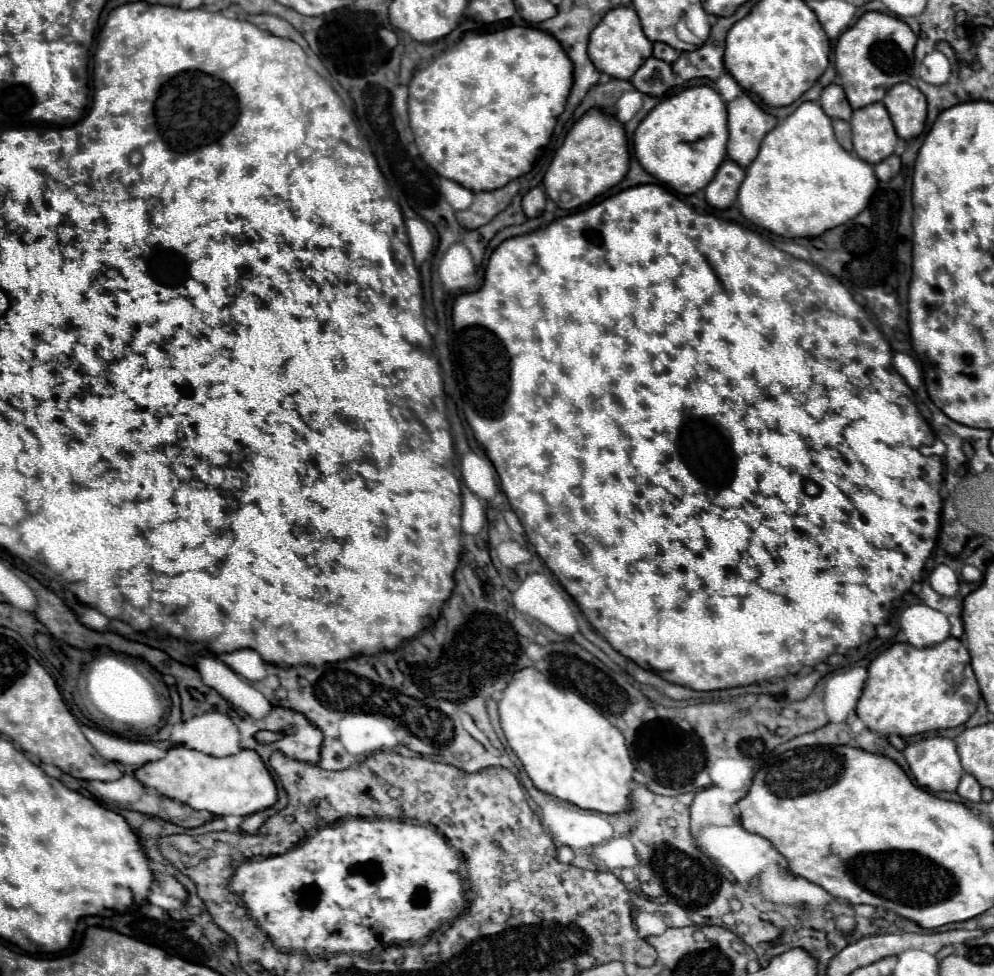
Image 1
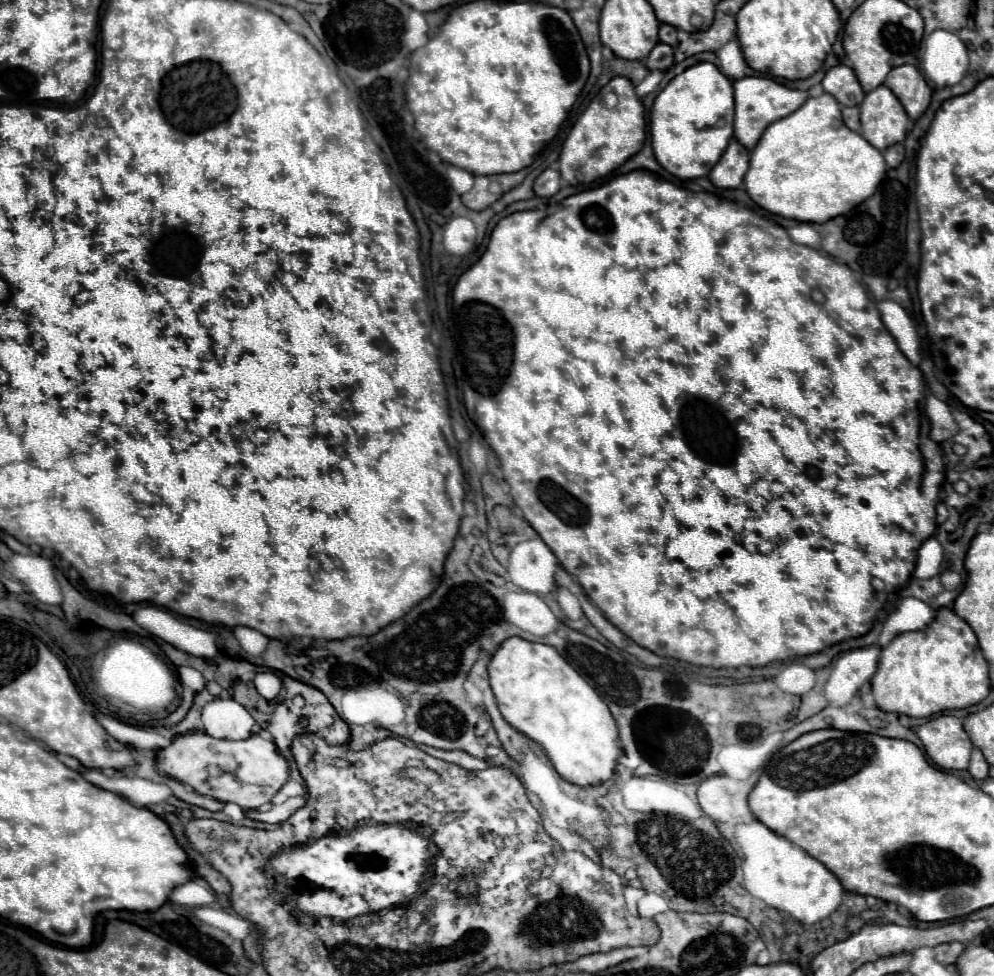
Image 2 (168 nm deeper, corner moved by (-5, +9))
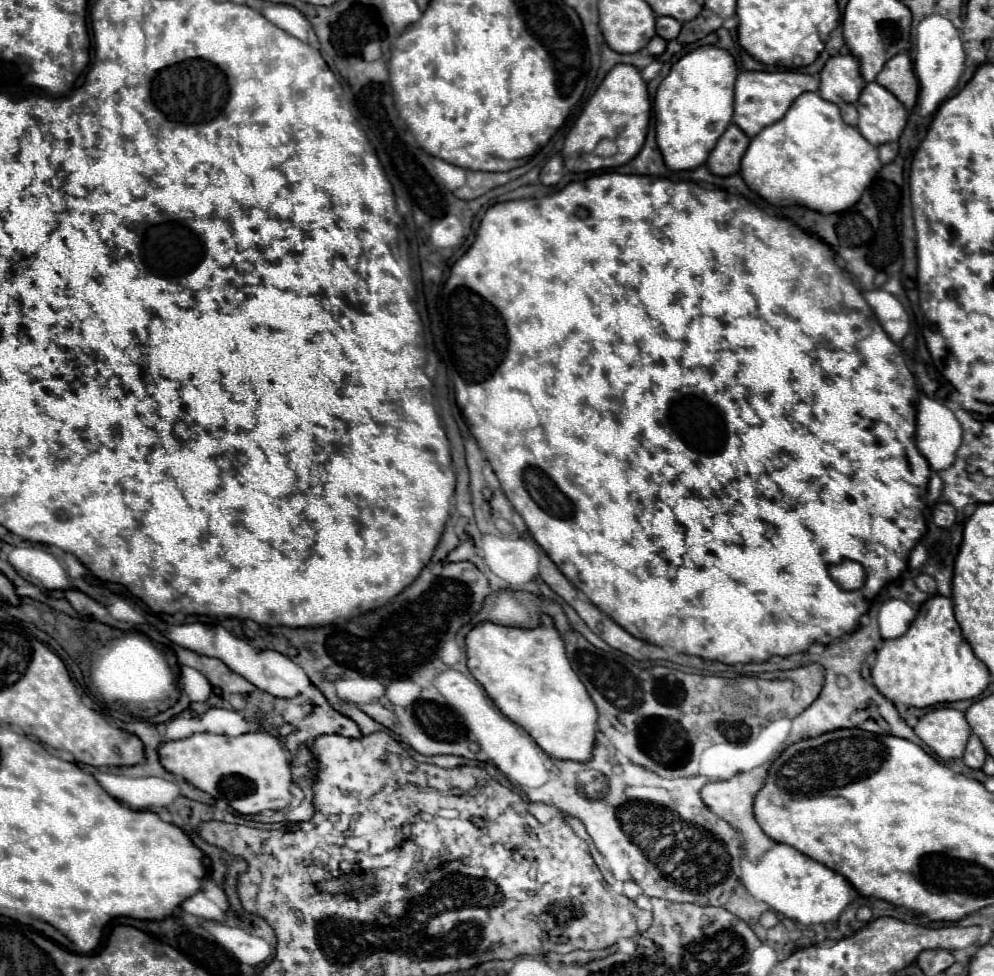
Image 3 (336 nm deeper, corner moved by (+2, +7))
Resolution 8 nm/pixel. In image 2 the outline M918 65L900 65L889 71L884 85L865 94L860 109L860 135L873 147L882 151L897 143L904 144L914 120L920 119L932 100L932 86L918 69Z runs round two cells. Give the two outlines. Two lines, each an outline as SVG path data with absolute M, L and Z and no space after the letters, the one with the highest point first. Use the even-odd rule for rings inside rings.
M900 65L889 71L884 85L893 91L911 120L920 119L932 100L932 86L918 69L918 65Z
M880 85L865 94L860 109L860 135L882 151L897 143L904 144L911 128L905 108L889 87Z

